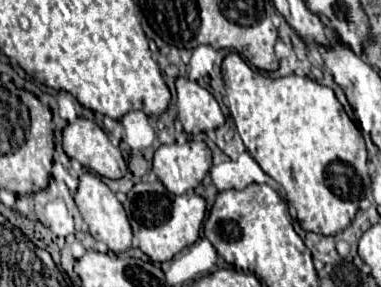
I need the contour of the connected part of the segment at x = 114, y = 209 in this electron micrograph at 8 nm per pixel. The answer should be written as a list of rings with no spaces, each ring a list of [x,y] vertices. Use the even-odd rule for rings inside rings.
[[[86,172],[86,174],[80,176],[80,186],[78,186],[78,192],[74,194],[74,200],[76,200],[76,206],[78,206],[84,222],[90,228],[90,234],[98,242],[104,242],[114,254],[122,254],[122,252],[126,252],[130,248],[130,244],[132,244],[132,228],[130,228],[126,210],[122,208],[118,198],[110,192],[110,188],[96,174]]]

